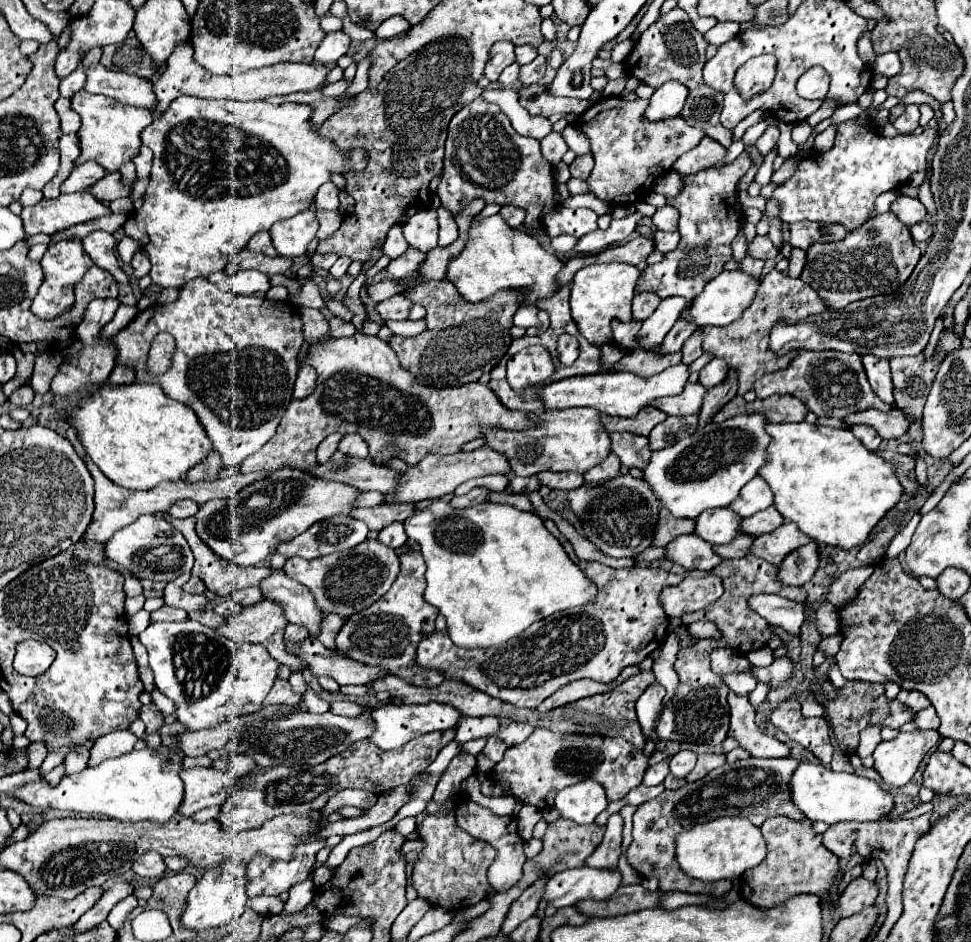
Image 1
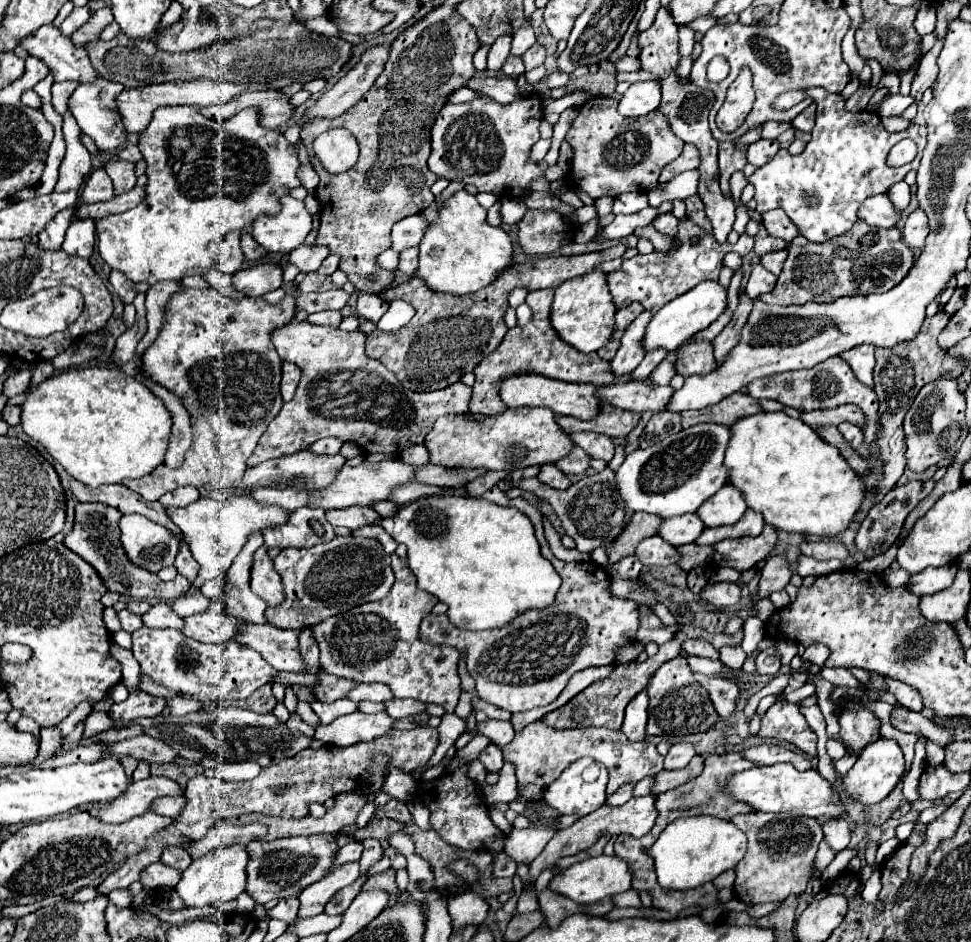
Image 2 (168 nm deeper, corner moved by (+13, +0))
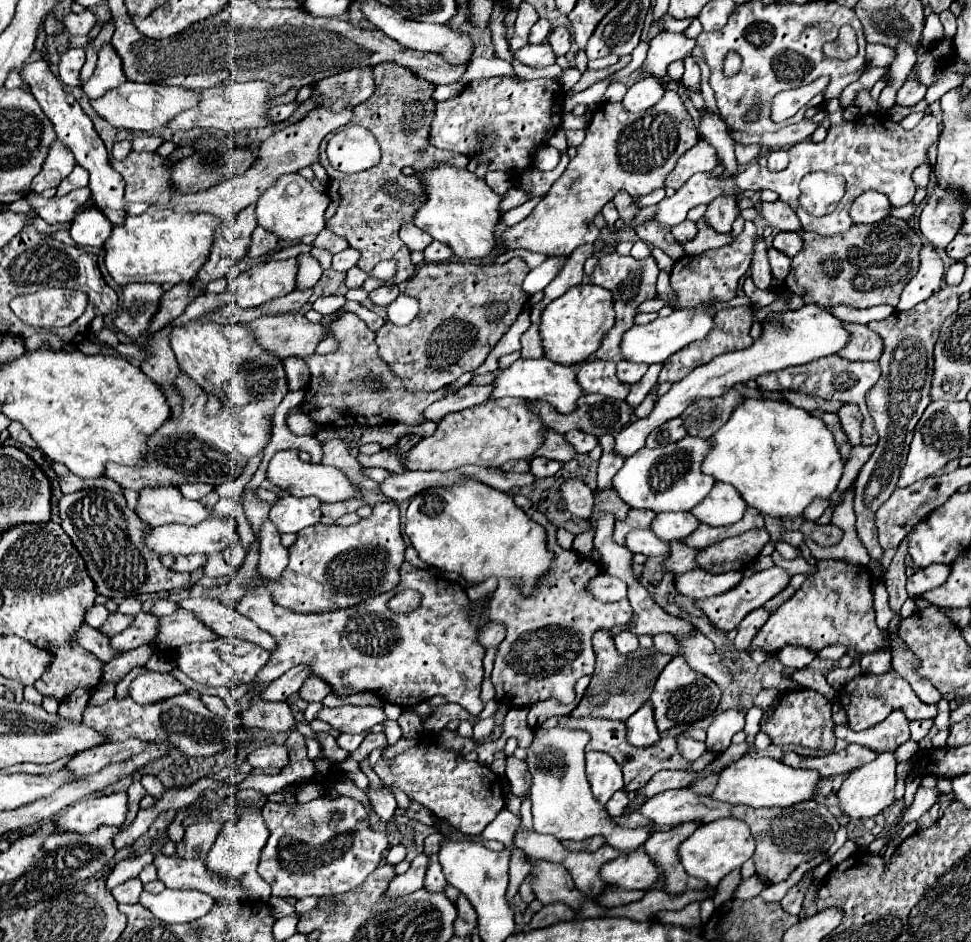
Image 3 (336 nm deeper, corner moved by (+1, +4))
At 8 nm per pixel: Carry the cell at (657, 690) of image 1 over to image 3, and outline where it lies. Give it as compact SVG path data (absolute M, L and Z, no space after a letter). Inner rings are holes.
M644 703L624 723L626 723L626 741L634 747L650 747L660 739L660 733L656 729L656 723L652 717L650 703Z

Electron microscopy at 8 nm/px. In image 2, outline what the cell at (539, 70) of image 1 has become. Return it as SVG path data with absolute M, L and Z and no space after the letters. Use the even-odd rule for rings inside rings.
M534 43L534 45L526 51L526 55L522 55L522 61L524 61L526 71L532 71L534 67L542 65L544 59L546 59L546 51L544 51L544 47L542 47L540 43Z

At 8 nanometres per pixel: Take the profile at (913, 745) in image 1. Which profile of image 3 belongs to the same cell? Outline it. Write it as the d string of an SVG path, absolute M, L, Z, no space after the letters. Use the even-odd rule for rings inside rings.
M892 751L880 753L876 761L868 763L868 765L862 765L858 771L850 773L844 779L840 791L836 793L838 807L850 819L876 817L878 813L882 813L894 801L894 785L896 785L896 759L894 759L894 753Z

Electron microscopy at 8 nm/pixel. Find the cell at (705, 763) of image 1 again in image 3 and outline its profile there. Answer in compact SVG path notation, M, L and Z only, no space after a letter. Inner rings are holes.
M658 771L642 789L638 789L638 793L644 799L650 799L668 789L682 789L694 779L696 779L696 773L688 773L688 771Z

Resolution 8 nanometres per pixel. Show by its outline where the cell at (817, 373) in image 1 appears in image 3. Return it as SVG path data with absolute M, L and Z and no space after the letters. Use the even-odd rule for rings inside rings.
M828 355L822 357L818 361L800 365L800 367L788 367L782 369L778 373L766 373L760 375L756 379L758 387L764 387L768 391L784 391L784 389L792 389L792 391L802 391L808 395L818 395L822 399L834 399L834 401L842 401L842 403L856 403L864 415L864 423L862 423L862 445L876 445L878 443L878 433L874 429L874 421L870 419L870 413L866 409L866 393L874 387L874 383L880 377L880 367L878 363L862 363L862 361L846 361L840 359L838 355Z

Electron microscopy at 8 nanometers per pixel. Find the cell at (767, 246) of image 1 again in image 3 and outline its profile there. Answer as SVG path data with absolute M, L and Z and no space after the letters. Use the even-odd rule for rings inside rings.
M778 233L774 237L774 247L788 257L794 257L798 249L802 249L802 237L800 233Z

